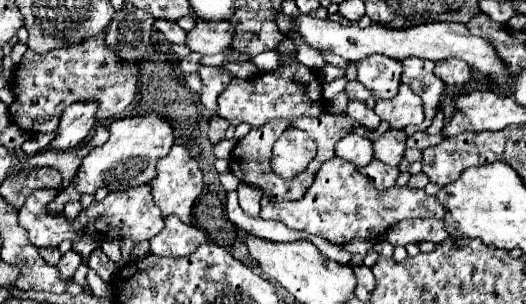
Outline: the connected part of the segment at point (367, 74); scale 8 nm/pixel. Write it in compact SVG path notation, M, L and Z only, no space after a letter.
M372 55L364 61L358 61L358 81L372 89L374 97L392 99L398 93L402 75L402 63L392 61L388 57Z

